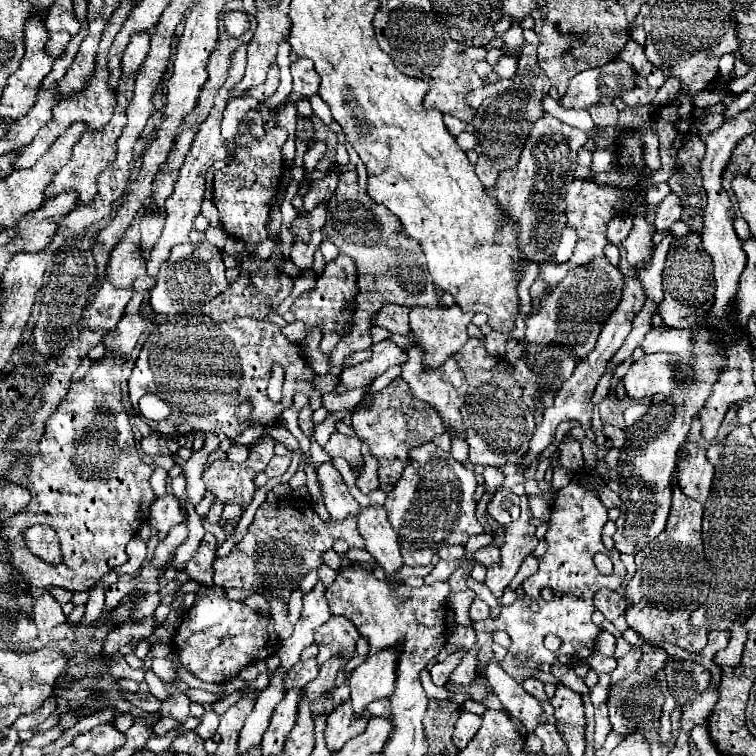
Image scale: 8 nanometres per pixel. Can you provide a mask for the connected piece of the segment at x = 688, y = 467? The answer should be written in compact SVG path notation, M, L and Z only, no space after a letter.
M694 442L684 444L684 460L678 462L676 480L686 496L706 502L714 480L714 466L706 458L706 448Z

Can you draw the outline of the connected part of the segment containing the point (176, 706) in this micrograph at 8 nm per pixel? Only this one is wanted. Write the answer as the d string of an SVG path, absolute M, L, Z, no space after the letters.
M168 688L168 700L162 702L162 716L170 716L174 720L178 720L180 724L184 724L184 720L188 718L188 704L190 700L182 694L182 690L178 688Z

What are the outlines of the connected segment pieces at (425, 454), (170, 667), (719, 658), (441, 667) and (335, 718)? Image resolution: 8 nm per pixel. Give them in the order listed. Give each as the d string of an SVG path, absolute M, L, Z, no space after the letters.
M420 444L408 452L408 464L400 480L386 496L388 522L398 534L406 566L428 566L432 554L446 544L466 544L470 536L484 532L484 526L474 514L474 490L474 472L464 468L448 452L436 448L436 444Z
M154 658L154 660L152 660L152 670L154 670L154 674L156 674L162 682L166 682L166 676L176 676L176 674L174 674L174 664L172 664L170 658Z
M740 614L740 618L734 622L734 626L730 628L730 644L728 648L720 650L716 656L714 656L714 662L718 666L736 666L742 658L742 650L744 650L744 642L746 642L746 630L742 628L742 618L744 614Z
M460 648L458 652L450 654L444 662L434 664L432 670L430 670L430 674L432 674L432 682L434 682L436 686L444 686L444 684L448 682L448 676L450 676L450 674L454 672L454 668L460 664L460 660L462 660L464 654L466 654L466 648Z
M350 702L336 706L334 712L328 716L328 726L324 730L324 738L326 738L326 746L330 754L340 752L340 748L348 740L352 740L352 736L360 736L368 720L370 720L370 712L364 712L362 718L354 718Z

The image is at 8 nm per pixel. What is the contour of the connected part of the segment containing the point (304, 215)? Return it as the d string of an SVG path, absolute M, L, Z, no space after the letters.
M326 202L318 204L312 212L296 210L296 218L290 224L290 234L294 236L294 242L308 242L312 230L324 222L326 222Z

